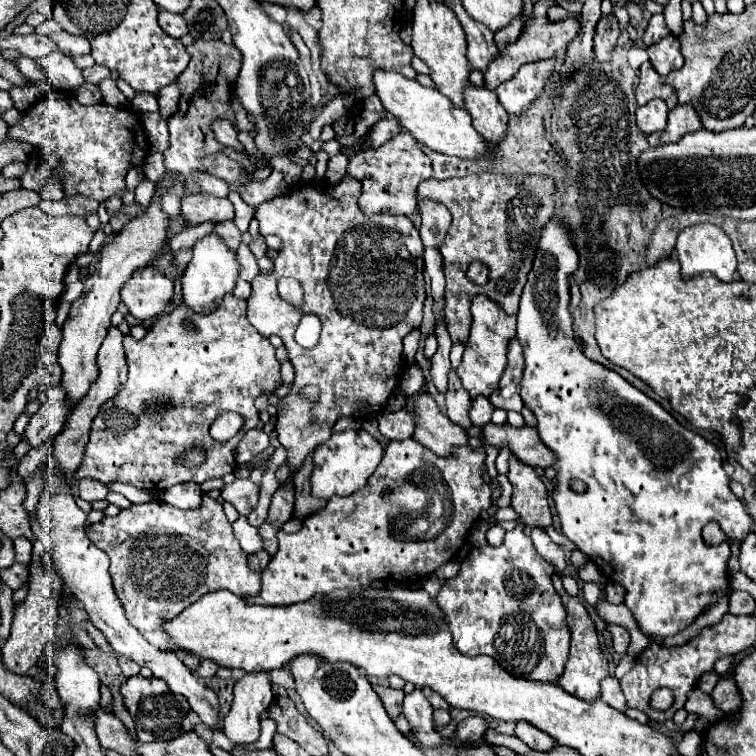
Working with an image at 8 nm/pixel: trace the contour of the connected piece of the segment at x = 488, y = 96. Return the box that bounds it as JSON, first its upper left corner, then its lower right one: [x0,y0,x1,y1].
[464,85,508,143]

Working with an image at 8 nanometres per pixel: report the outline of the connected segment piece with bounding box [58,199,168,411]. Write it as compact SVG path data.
M152 199L146 213L126 223L124 229L110 243L102 247L100 259L94 263L94 271L84 281L82 297L72 303L70 315L62 325L62 343L58 351L58 361L62 367L62 389L68 397L70 411L76 409L76 403L84 399L84 395L88 393L88 387L92 387L92 383L96 381L96 375L100 371L96 367L96 355L110 327L110 317L118 309L120 291L124 283L140 267L146 267L152 259L156 259L156 255L160 253L166 241L166 227L168 227L168 215L160 209L158 201Z

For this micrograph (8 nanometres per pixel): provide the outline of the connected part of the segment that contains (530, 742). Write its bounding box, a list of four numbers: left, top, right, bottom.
[516,721,554,751]

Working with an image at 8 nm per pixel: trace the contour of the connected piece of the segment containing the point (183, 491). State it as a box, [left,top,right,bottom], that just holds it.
[162,483,202,509]

